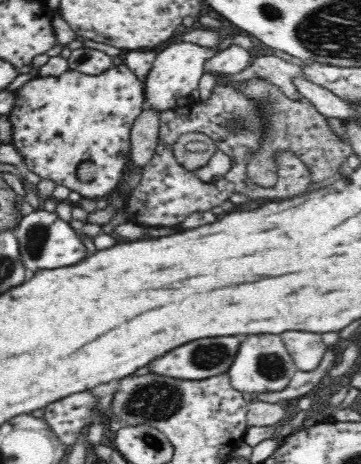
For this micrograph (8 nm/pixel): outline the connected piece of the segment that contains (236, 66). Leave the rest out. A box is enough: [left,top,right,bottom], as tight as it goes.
[204,43,253,77]

